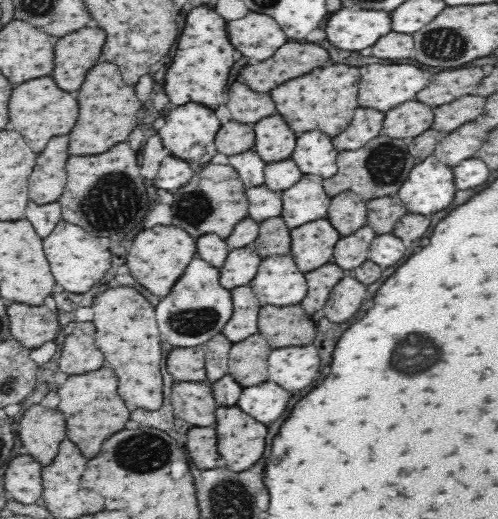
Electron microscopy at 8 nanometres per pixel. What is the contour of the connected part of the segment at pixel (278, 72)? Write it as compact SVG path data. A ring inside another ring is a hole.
M289 41L283 47L279 47L279 51L271 59L243 67L239 75L243 83L247 83L253 91L267 93L273 87L285 83L287 79L305 75L315 67L325 67L327 61L329 61L327 49L311 43Z

